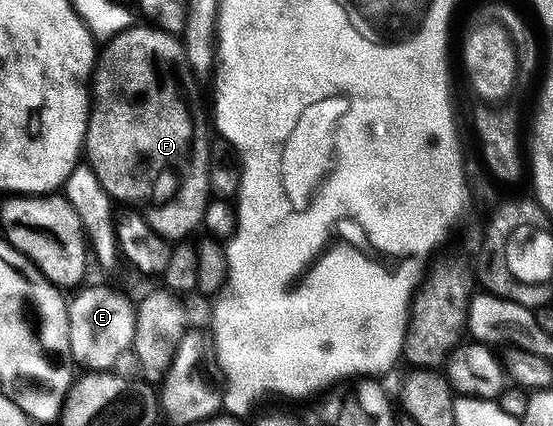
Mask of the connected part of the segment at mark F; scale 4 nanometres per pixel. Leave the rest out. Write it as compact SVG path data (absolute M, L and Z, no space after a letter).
M134 23L129 28L124 29L123 32L108 38L100 50L91 78L91 104L89 106L89 122L87 123L87 131L85 132L84 160L91 167L91 171L95 171L99 183L103 183L107 195L112 197L114 202L121 204L122 201L125 207L140 213L143 219L147 219L150 227L170 243L180 242L182 239L188 238L185 237L188 233L193 233L196 229L199 229L199 226L205 220L205 209L211 200L211 194L209 192L211 117L207 112L206 102L205 105L201 101L195 102L194 105L189 102L189 97L193 97L197 93L197 79L199 79L198 74L194 72L192 66L188 63L182 38L168 33L165 29L158 29L152 23Z

